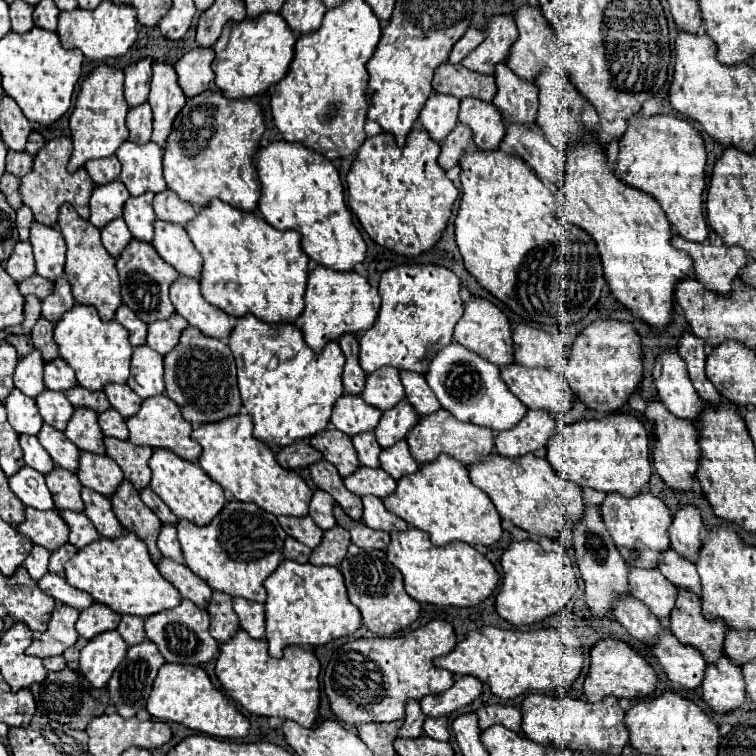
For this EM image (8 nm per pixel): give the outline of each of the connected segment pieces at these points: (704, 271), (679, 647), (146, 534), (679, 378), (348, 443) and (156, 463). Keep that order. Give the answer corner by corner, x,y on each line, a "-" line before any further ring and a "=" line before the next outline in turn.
680,235
672,237
672,245
692,257
696,279
706,289
724,297
732,293
732,283
738,279
740,269
748,263
746,251
740,247
714,247
708,241
688,243
=
664,631
660,641
652,647
652,653
658,657
664,673
668,679
684,689
698,689
704,679
706,661
702,659
700,651
694,647
682,645
672,631
=
124,481
118,487
118,491
110,497
110,501
112,501
114,515
118,517
122,527
136,533
136,537
140,537
146,543
146,547
148,547
148,551
152,555
152,561
158,565
162,555
160,555
160,551
156,547
156,535
160,533
162,523
154,515
154,511
148,509
142,503
138,491
132,487
130,481
=
668,349
660,355
658,363
654,365
654,381
660,401
672,415
692,423
698,421
704,403
700,401
686,373
686,363
680,359
676,349
=
332,427
314,435
312,439
308,439
308,443
316,451
320,451
326,461
330,461
338,469
340,477
348,477
356,473
356,469
360,467
352,439
=
156,449
154,455
150,457
150,469
152,469
152,483
150,483
152,491
170,507
170,511
178,519
186,519
194,525
208,525
220,513
220,509
224,509
226,505
224,489
216,481
208,479
208,475
202,471
198,463
184,461
168,449
166,451

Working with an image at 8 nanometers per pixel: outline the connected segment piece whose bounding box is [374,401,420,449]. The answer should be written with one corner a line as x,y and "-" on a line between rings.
400,401
390,411
384,411
382,419
374,431
378,445
382,449
388,449
388,447
396,445
398,441
406,439
408,431
418,423
418,419
420,417
416,415
416,411
406,401

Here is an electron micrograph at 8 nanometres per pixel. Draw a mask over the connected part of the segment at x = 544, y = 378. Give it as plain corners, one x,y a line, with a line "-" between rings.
518,363
502,367
508,389
532,411
548,411
554,419
572,409
574,395
562,375
550,369
528,369

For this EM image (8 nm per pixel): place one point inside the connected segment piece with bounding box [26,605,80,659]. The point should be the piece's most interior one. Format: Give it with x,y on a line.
60,635

